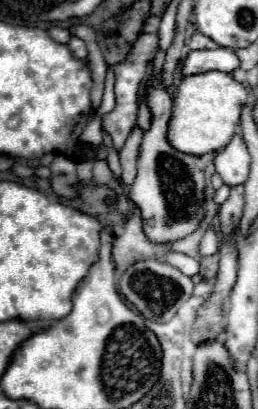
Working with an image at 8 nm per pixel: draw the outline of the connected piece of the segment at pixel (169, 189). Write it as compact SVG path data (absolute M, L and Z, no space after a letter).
M160 77L154 81L154 87L148 95L148 105L152 113L152 125L150 131L144 133L138 159L138 175L130 185L128 197L142 213L142 227L148 239L152 243L172 243L196 231L204 219L206 181L196 157L180 153L168 143L166 133L168 121L172 117L172 101L170 95L160 87Z

